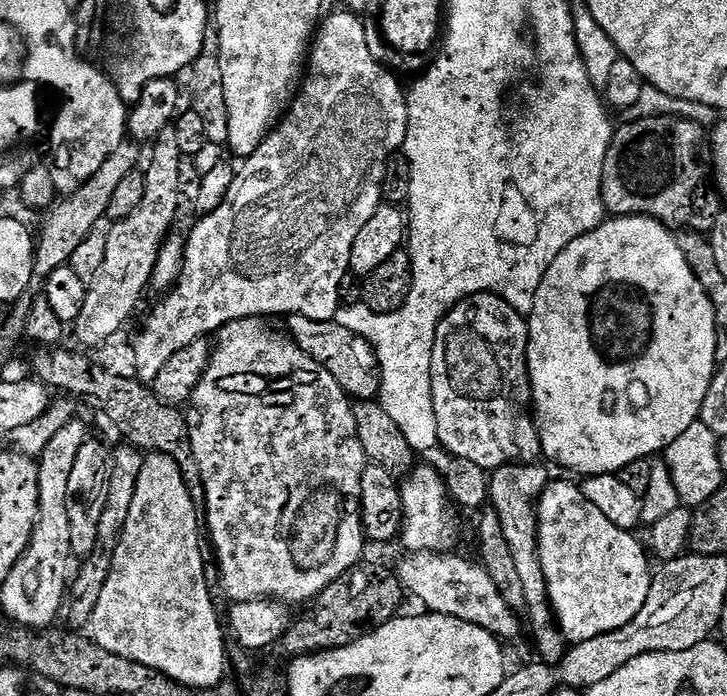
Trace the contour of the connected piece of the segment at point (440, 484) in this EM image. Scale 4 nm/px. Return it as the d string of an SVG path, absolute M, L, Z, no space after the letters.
M413 467L408 481L403 481L404 531L402 541L416 554L448 554L460 540L460 524L455 520L454 500L447 479L436 468Z

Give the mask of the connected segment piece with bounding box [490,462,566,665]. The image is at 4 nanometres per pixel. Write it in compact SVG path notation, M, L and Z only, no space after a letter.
M521 462L495 469L490 479L491 507L499 519L500 532L504 535L504 541L514 554L514 566L518 566L518 578L522 578L522 590L528 592L528 604L532 604L532 615L526 618L526 624L528 628L536 624L536 633L531 636L540 636L540 643L534 646L534 652L540 655L537 657L542 658L543 663L557 665L566 655L566 637L561 631L557 615L548 599L548 582L540 561L540 513L538 511L540 499L549 486L550 475L548 476L547 470L540 465L540 462Z

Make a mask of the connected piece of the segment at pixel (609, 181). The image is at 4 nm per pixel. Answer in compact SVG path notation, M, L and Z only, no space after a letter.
M655 116L645 120L624 122L615 129L612 144L606 154L604 163L604 181L602 194L604 207L613 217L618 216L651 216L653 220L663 221L664 216L676 212L676 204L685 200L692 204L696 200L696 191L704 180L704 167L710 164L710 140L706 128L696 121L680 116Z

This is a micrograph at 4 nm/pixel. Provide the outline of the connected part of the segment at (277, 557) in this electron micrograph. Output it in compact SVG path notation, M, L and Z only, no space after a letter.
M253 318L250 320L234 320L220 329L219 339L232 340L228 349L220 348L215 356L213 354L209 372L194 394L194 405L196 412L200 415L200 421L195 421L192 431L193 452L196 455L198 473L204 479L204 500L208 503L208 516L206 512L206 528L212 531L212 544L220 555L220 568L228 572L232 564L240 575L240 580L232 580L228 584L228 592L236 602L246 600L278 600L289 606L300 604L303 600L315 601L323 593L325 588L331 586L336 580L348 575L353 568L361 563L360 555L364 552L366 545L366 533L364 531L364 506L363 488L360 485L364 469L370 461L364 452L362 438L358 434L356 419L352 413L354 404L350 399L340 381L326 370L323 364L313 363L312 372L304 368L300 376L304 380L288 380L285 384L274 384L268 376L256 376L252 380L252 364L292 364L296 359L301 359L302 353L291 339L286 338L283 331L275 332L269 321L264 318Z

